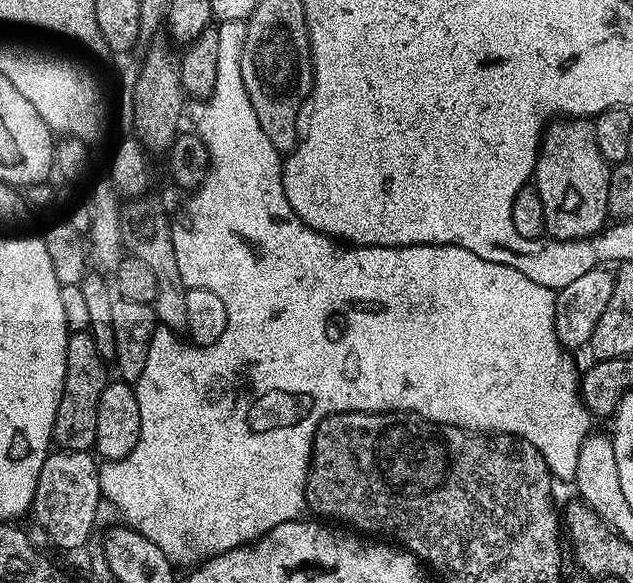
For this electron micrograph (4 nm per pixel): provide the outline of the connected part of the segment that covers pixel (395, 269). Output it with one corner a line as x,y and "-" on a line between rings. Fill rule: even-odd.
245,21
220,22
216,26
216,31
219,37
219,76
215,78
215,91
202,104
205,106
197,113
197,126
195,126
197,136
203,139
203,143
207,147
209,174
198,189
192,190
190,197
193,198
182,207
177,221
175,217
171,225
171,232
173,234
175,263
179,263
179,275
183,275
183,283
186,289
215,291
215,295
219,295
219,299
223,299
223,307
227,307
227,327
223,327
223,335
219,335
219,339
215,339
215,343
204,347
194,347
184,340
181,342
177,338
180,336
171,329
158,327
154,331
151,335
151,347
147,355
147,363
143,367
143,375
139,375
139,379
135,382
137,398
139,399
139,443
135,443
135,451
131,451
131,455
127,455
121,461
105,461
97,470
102,498
119,513
121,509
122,515
125,516
124,524
135,532
142,533
147,539
151,539
155,543
155,547
159,547
159,551
163,551
163,555
167,555
167,559
177,567
181,567
181,565
193,567
210,557
217,556
219,553
238,549
240,545
249,545
253,541
258,541
267,531
279,527
279,523
296,521
304,514
301,512
306,512
305,480
309,477
309,459
313,447
313,436
319,427
319,423
327,414
416,413
417,416
425,417
428,421
434,421
440,425
454,425
460,429
476,431
482,435
510,433
511,436
522,437
526,441
529,437
529,401
541,401
541,381
557,381
557,357
561,357
561,354
565,351
555,331
556,292
547,287
539,287
539,283
531,283
531,279
527,279
527,275
515,271
515,267
503,267
503,263
491,263
487,259
479,259
479,255
475,255
458,245
358,245
350,247
348,244
338,243
325,233
307,228
303,223
303,219
299,219
299,215
295,215
291,203
287,203
287,195
283,191
283,179
281,178
282,158
279,156
279,150
267,137
266,131
263,131
263,127
260,126
259,119
256,118
255,108
252,106
251,99
248,98
247,88
244,87
240,61
243,55

